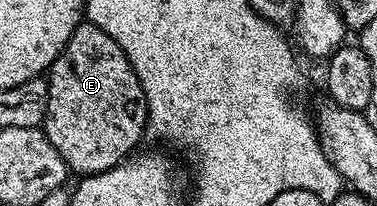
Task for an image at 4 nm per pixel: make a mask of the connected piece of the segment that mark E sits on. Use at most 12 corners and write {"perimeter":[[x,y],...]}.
{"perimeter":[[80,23],[49,68],[41,129],[68,172],[118,167],[145,93],[109,33]]}

